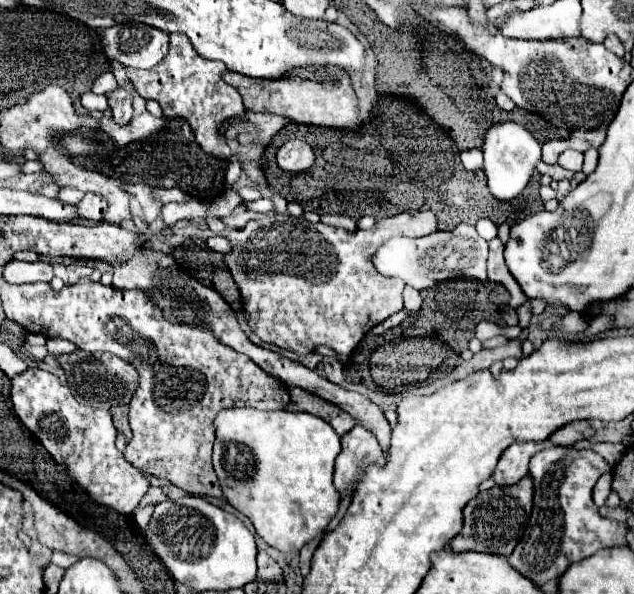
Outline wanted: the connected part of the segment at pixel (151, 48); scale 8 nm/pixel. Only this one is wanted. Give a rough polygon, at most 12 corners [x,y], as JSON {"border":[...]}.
{"border":[[144,23],[104,29],[102,51],[124,67],[150,69],[168,35]]}

